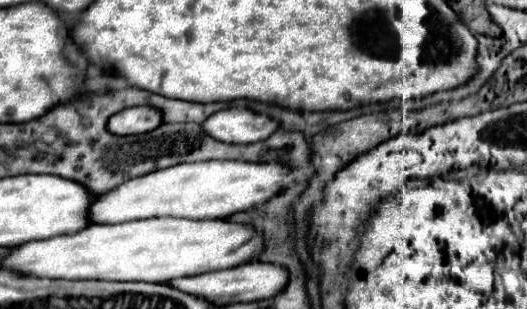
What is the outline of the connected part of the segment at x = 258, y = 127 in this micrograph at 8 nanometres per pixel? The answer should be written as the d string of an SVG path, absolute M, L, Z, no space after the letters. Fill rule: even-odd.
M225 108L209 116L203 122L203 128L215 140L251 144L269 138L279 128L279 122L249 108Z

